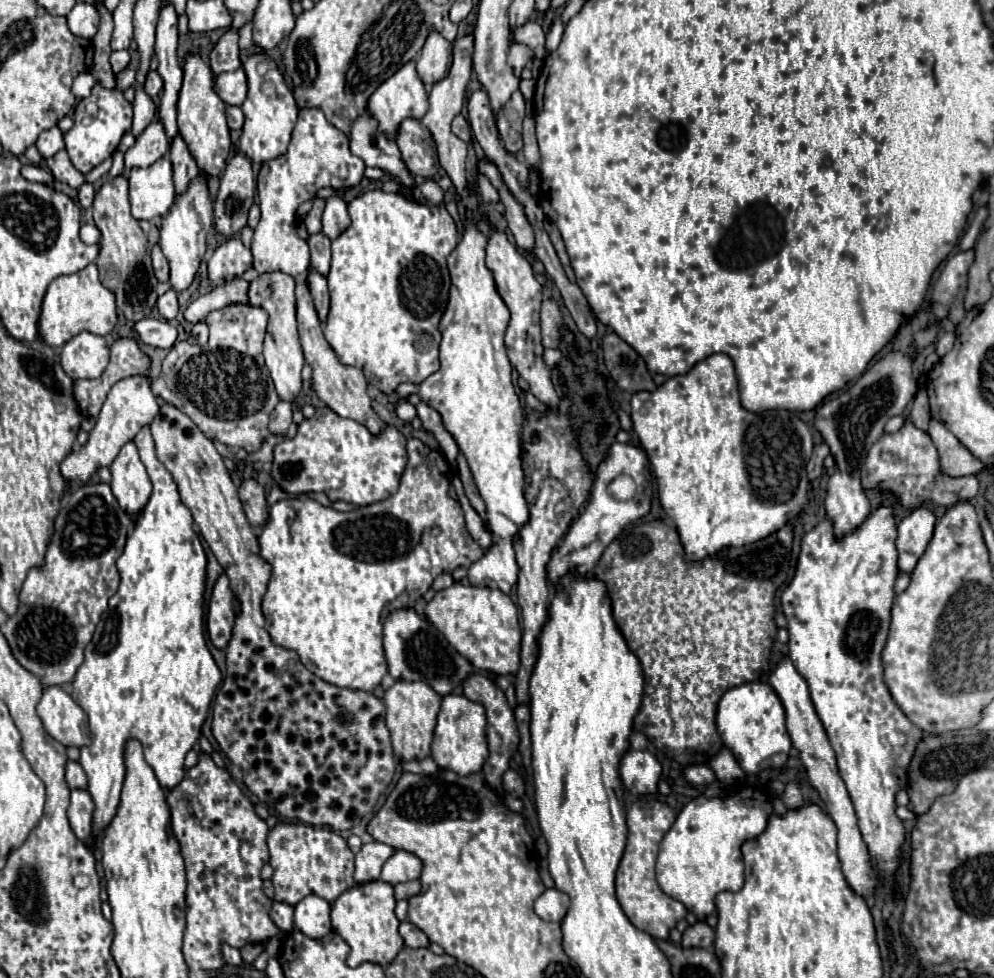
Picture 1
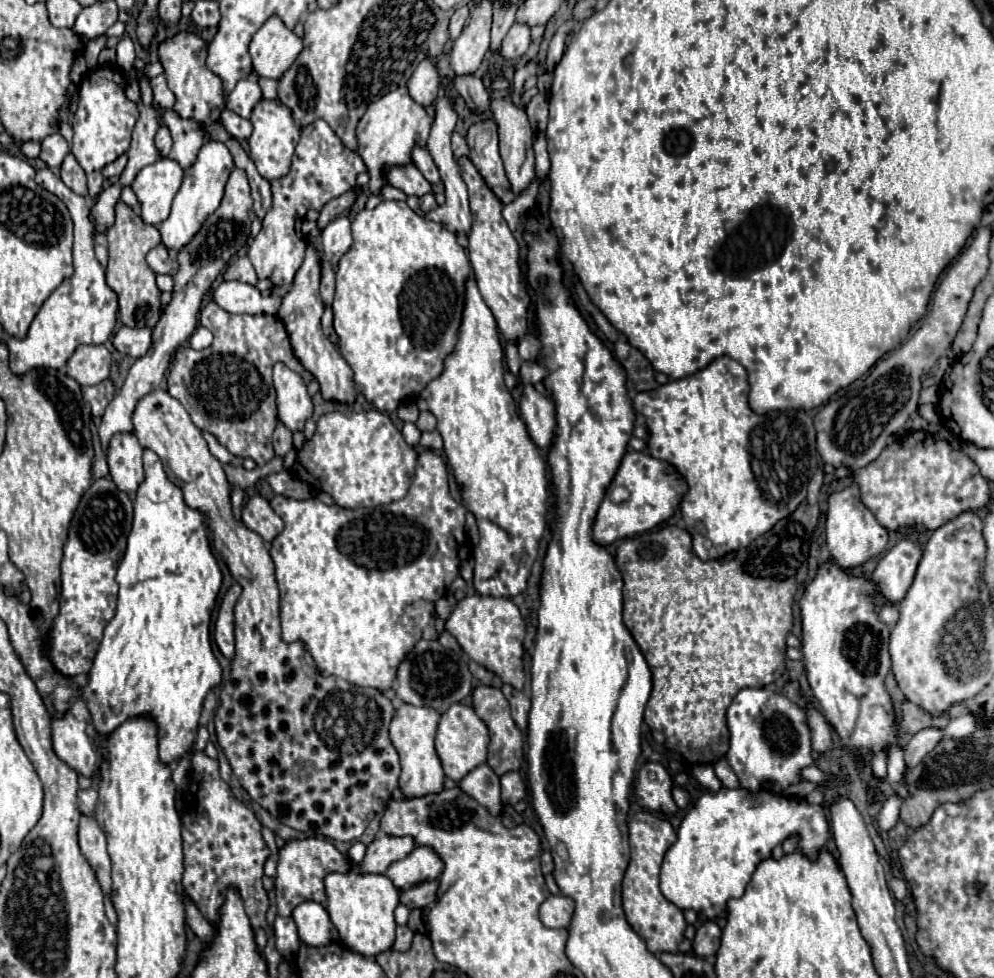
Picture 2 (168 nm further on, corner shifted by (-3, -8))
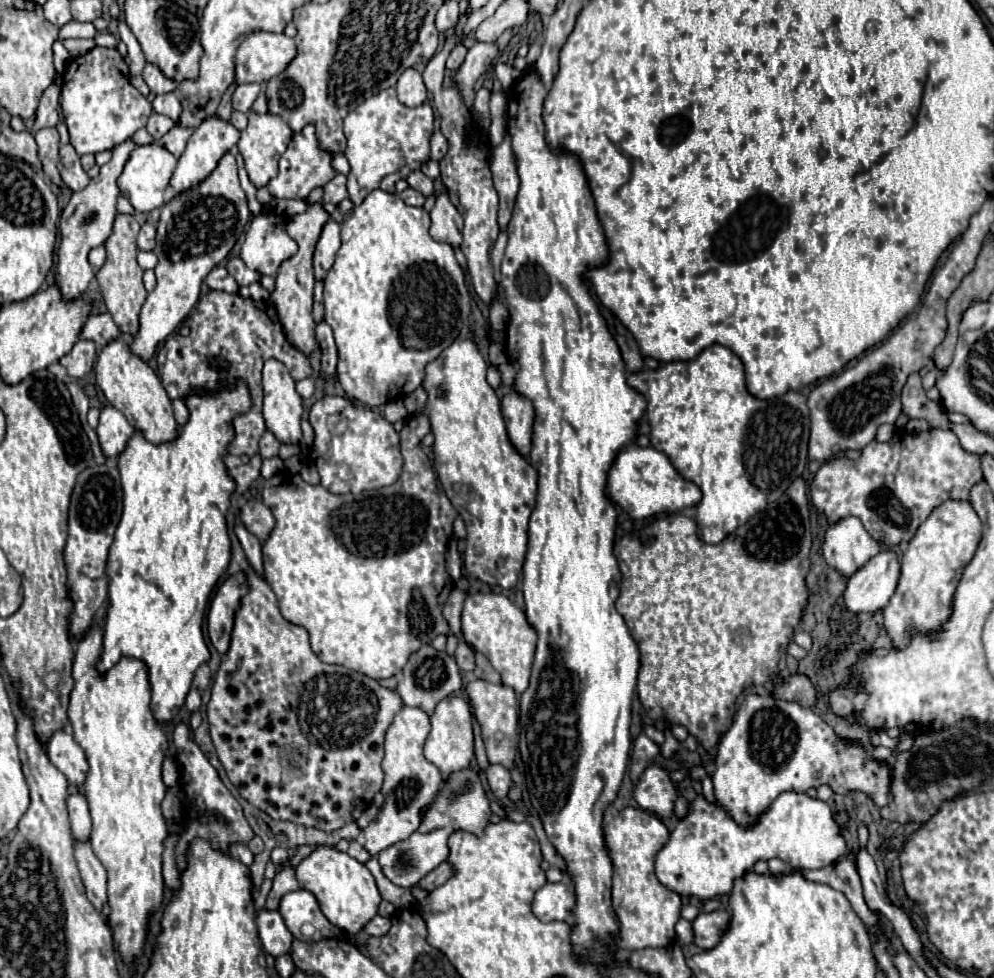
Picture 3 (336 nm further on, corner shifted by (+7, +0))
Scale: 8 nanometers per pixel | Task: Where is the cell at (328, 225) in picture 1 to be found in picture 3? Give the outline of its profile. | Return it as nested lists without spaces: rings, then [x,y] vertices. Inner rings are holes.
[[[329,220],[321,232],[321,238],[315,248],[315,280],[323,280],[329,272],[329,268],[335,262],[335,254],[341,246],[339,238],[339,224],[335,220]]]

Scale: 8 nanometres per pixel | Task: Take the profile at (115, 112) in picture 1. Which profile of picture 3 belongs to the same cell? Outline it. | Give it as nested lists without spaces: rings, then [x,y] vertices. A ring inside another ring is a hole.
[[[95,46],[71,60],[63,74],[61,110],[69,128],[71,146],[79,154],[97,154],[129,140],[153,114],[151,102],[129,82],[129,66],[117,48]]]

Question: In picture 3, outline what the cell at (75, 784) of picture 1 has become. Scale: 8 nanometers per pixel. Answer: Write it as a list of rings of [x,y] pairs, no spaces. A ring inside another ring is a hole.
[[[71,794],[67,798],[69,808],[69,822],[71,822],[71,834],[77,842],[89,840],[91,834],[91,816],[87,808],[87,800],[83,794]]]

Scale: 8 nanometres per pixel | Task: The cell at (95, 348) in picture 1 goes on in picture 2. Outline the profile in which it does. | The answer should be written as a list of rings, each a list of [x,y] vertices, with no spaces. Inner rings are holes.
[[[81,344],[67,360],[67,374],[81,386],[93,386],[109,378],[111,352],[105,346]]]

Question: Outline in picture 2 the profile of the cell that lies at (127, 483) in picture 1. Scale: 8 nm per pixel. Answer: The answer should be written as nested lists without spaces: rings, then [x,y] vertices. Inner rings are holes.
[[[117,434],[107,450],[107,464],[111,480],[119,490],[125,490],[133,496],[133,490],[141,486],[143,462],[141,462],[143,448],[133,434]]]

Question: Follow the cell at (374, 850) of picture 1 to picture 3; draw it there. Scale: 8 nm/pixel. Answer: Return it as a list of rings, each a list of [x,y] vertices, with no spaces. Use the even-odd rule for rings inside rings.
[[[403,706],[393,724],[387,730],[385,736],[385,758],[383,758],[383,772],[385,782],[381,788],[381,794],[385,796],[383,806],[379,808],[379,814],[373,818],[373,822],[363,830],[365,836],[365,848],[375,856],[381,850],[389,848],[391,844],[409,838],[421,824],[423,806],[429,806],[443,782],[443,776],[437,766],[425,760],[423,756],[423,744],[427,740],[427,734],[431,730],[429,716],[421,708],[409,708]]]

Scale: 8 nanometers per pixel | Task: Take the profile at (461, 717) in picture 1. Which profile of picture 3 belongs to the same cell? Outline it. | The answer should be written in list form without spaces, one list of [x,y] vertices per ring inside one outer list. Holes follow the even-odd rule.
[[[449,696],[439,702],[431,716],[431,734],[425,742],[425,758],[433,762],[443,776],[463,770],[469,766],[473,758],[473,728],[471,728],[471,714],[469,704],[461,696]]]

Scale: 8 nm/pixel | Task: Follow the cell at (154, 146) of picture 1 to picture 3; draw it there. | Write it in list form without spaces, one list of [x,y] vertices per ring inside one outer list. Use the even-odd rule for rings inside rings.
[[[153,112],[151,118],[149,118],[149,122],[147,122],[147,132],[149,132],[149,134],[155,138],[155,142],[157,142],[157,140],[161,140],[161,136],[167,134],[173,126],[175,126],[175,122],[171,122],[171,118]]]

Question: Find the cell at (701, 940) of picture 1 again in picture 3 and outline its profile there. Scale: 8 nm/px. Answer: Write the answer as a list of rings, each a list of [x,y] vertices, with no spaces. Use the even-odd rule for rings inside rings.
[[[715,910],[711,914],[701,912],[693,922],[695,944],[703,950],[717,946],[719,938],[723,936],[723,930],[727,930],[727,918],[731,918],[727,910]]]

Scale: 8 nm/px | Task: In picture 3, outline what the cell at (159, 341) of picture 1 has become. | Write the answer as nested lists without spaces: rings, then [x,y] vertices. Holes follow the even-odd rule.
[[[91,312],[81,328],[81,334],[79,334],[79,340],[91,340],[95,342],[97,346],[105,346],[109,340],[117,338],[121,332],[117,328],[117,324],[113,322],[111,314],[105,312],[105,314],[95,314]]]

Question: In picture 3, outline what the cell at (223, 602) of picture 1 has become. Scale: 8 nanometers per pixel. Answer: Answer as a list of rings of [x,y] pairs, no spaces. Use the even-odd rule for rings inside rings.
[[[245,572],[229,576],[219,586],[219,590],[215,592],[215,596],[211,600],[211,606],[209,606],[207,632],[209,632],[211,644],[217,648],[217,652],[221,656],[229,650],[235,612],[237,612],[237,608],[241,604],[243,594],[247,592],[245,582],[247,582],[247,574]]]

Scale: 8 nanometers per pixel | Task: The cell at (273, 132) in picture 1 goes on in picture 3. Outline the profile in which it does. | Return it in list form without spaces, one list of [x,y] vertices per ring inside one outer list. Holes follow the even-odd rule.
[[[249,112],[249,126],[241,132],[241,138],[239,138],[237,146],[239,146],[239,152],[245,160],[245,170],[249,174],[249,180],[253,182],[255,188],[263,188],[263,186],[269,184],[271,178],[275,178],[277,162],[279,162],[283,150],[289,146],[291,138],[293,138],[293,132],[285,124],[283,118],[271,116],[271,114]]]

